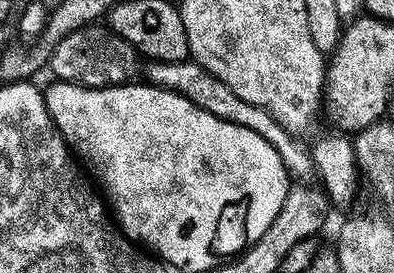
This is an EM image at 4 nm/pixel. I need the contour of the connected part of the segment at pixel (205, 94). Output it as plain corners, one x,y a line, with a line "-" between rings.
192,59
177,61
175,64
151,62
147,68
149,69
146,79
149,84
155,85
159,89
168,89
180,94
182,97
189,99
194,106
208,111
209,114
216,115
218,119
222,119
224,122
236,123
238,126
248,127
249,130
256,131
280,155
287,174
291,178
306,181
310,179
310,175
313,176
314,168
311,154
307,150
305,152
286,129
276,124
275,120
263,108
240,99
222,80
216,79
198,62

